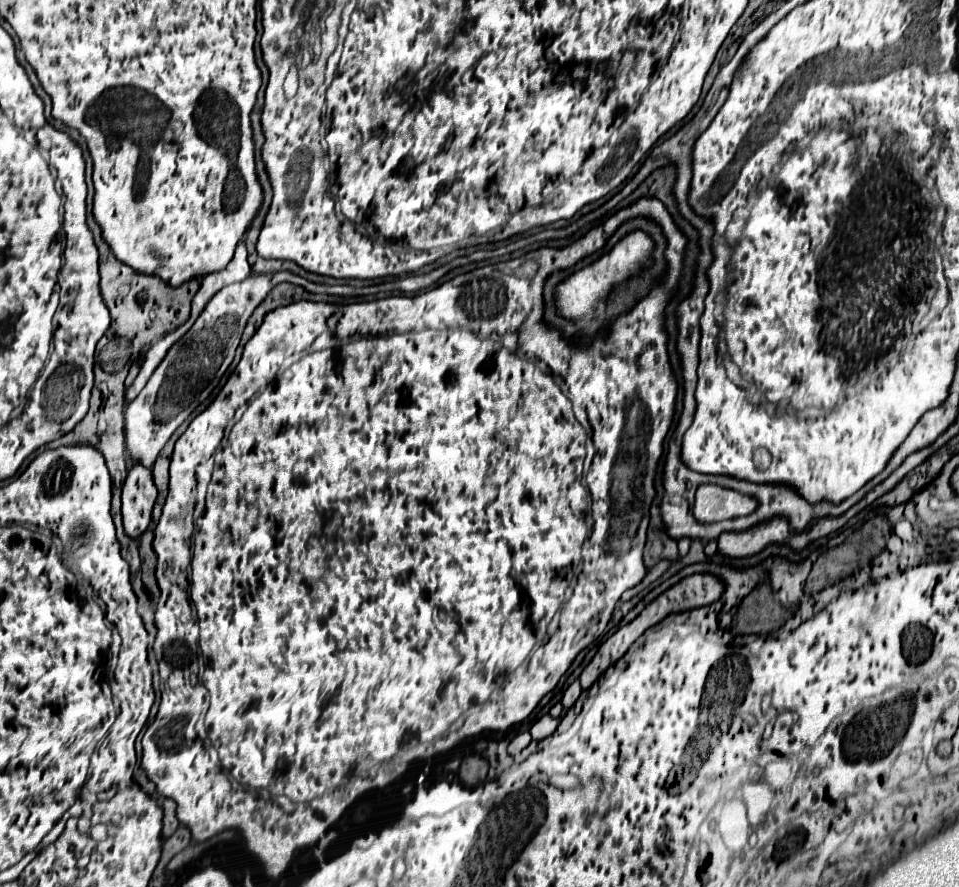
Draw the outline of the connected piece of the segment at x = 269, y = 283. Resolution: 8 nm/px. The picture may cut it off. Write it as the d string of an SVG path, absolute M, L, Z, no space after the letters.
M291 272L251 274L243 282L225 286L209 300L209 304L205 306L197 322L191 326L191 330L169 348L167 356L153 372L147 386L125 408L125 446L131 460L141 460L149 468L153 466L157 454L171 438L171 434L221 382L221 378L233 362L235 350L241 340L241 332L249 316L263 302L269 290L281 282L293 282L297 286L307 288L307 280Z

